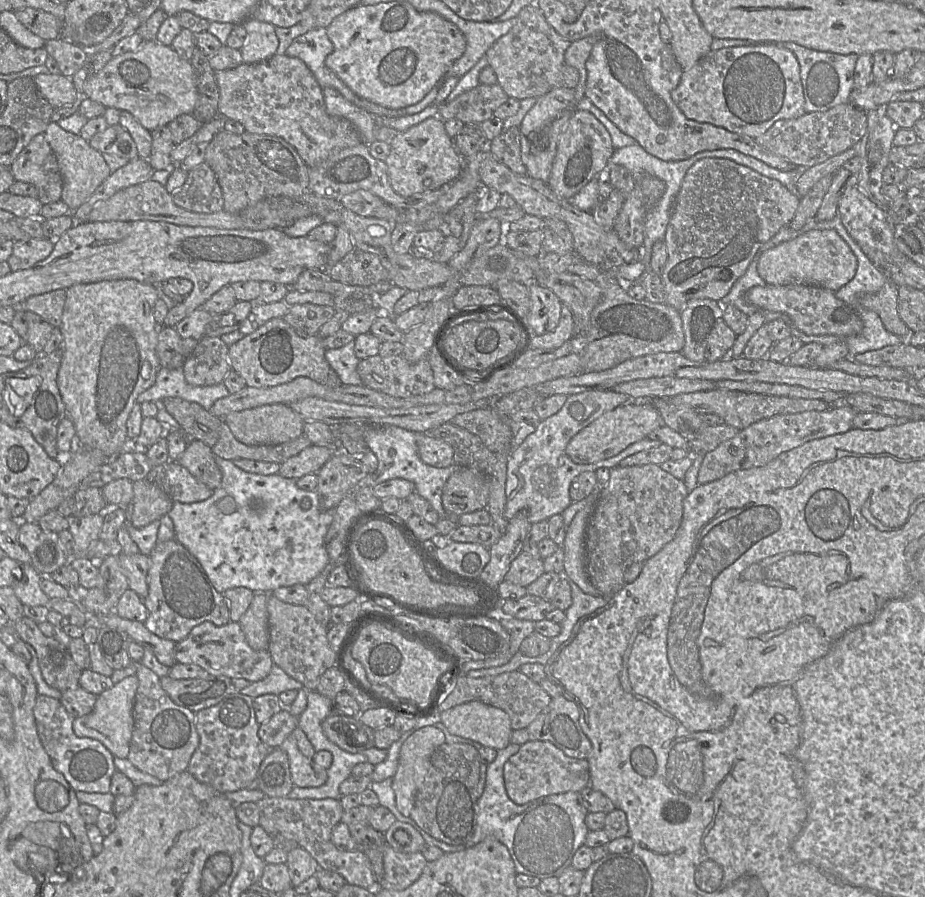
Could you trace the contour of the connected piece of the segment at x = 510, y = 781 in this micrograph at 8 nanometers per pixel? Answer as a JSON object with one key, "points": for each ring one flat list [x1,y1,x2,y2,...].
{"points":[[527,741,504,764,503,779,507,795,517,805,523,805,552,794,576,792,590,786,587,759,567,756,548,741]]}

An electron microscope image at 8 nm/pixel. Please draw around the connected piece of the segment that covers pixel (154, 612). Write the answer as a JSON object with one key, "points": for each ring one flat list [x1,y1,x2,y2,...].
{"points":[[176,539,157,542,149,559,148,593,143,602,148,610,144,624,150,632,177,643,202,622,223,626,231,621,223,594,214,589,198,560]]}

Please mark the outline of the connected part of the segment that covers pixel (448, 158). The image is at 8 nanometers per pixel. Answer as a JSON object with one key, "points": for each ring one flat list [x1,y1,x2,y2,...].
{"points":[[438,116,427,118,398,132,389,145,390,152,385,159,389,182,393,190,403,197,452,183,459,177,465,164,455,147,454,139,446,132,444,121]]}

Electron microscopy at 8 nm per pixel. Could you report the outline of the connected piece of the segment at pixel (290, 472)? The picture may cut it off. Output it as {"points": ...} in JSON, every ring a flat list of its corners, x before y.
{"points":[[310,445,281,463,278,474,285,478,298,479,317,473,332,456,332,447]]}

